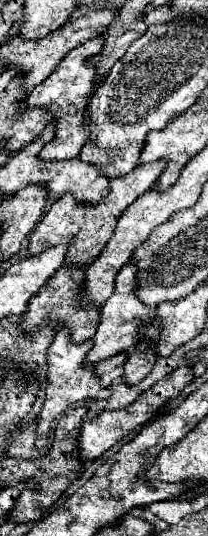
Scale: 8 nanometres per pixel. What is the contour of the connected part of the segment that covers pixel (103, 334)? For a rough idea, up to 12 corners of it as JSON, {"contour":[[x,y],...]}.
{"contour":[[137,265],[121,267],[87,357],[131,349],[153,313],[137,297]]}

